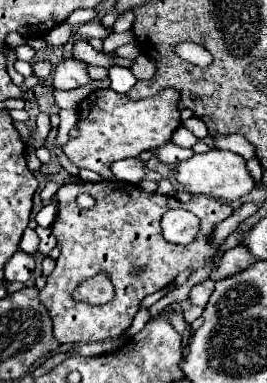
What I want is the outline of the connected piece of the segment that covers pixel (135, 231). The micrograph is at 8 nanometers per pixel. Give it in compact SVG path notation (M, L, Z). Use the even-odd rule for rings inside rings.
M121 181L63 185L57 191L57 199L57 219L51 225L51 231L57 237L61 255L39 297L41 303L49 309L53 331L59 343L93 343L121 337L129 329L143 297L161 291L185 269L197 271L209 257L217 253L217 249L207 243L207 237L215 223L227 219L233 213L233 207L229 203L217 201L213 197L195 195L191 201L181 203L175 197L143 193L139 187ZM79 193L89 193L95 199L95 207L79 209L75 201ZM179 207L195 213L201 219L201 235L197 235L191 245L171 245L161 235L159 223L163 213ZM135 267L143 267L143 273L133 275ZM99 273L109 275L115 287L113 301L105 305L73 301L73 287Z

